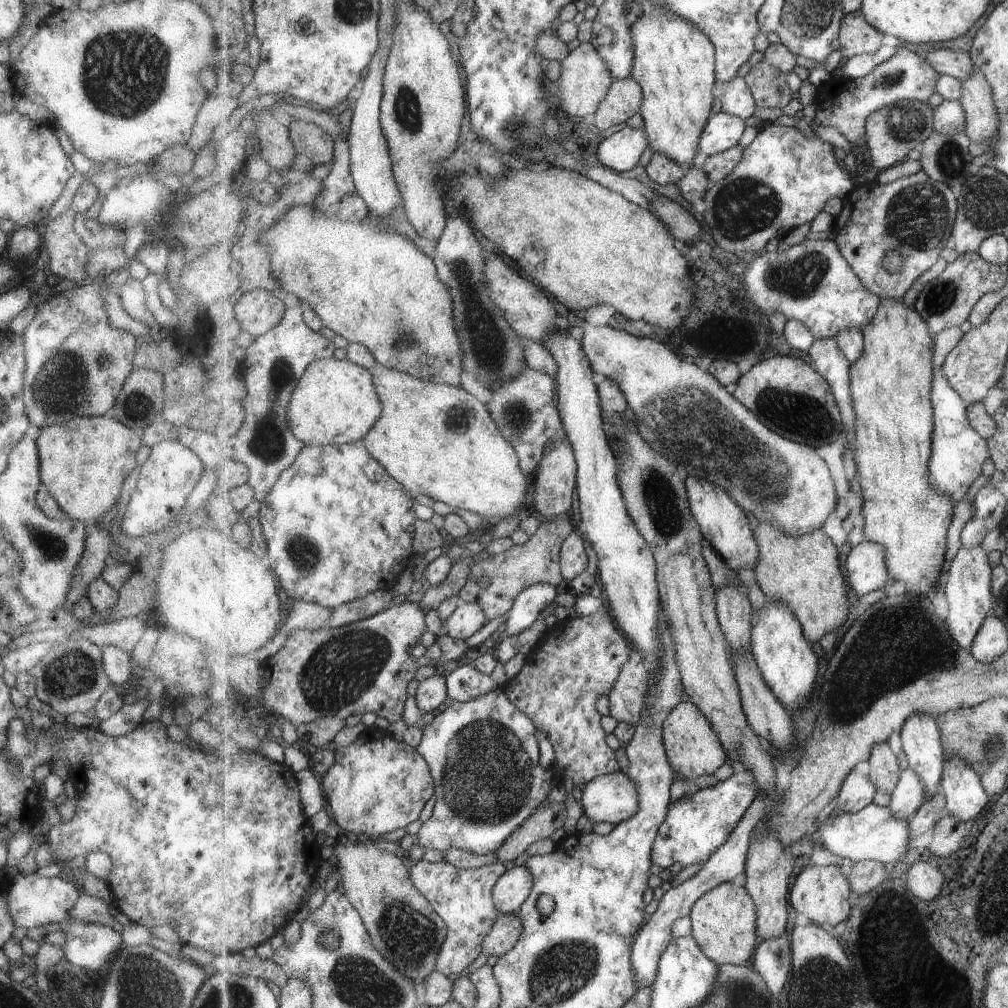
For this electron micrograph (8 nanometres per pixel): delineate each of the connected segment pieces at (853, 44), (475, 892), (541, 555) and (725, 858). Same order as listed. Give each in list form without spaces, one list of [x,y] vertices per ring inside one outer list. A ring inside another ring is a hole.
[[[861,11],[846,14],[840,28],[841,56],[850,59],[863,53],[876,53],[883,46],[883,38],[883,33]]]
[[[424,858],[410,866],[413,884],[429,899],[448,926],[448,937],[441,947],[437,971],[447,976],[462,975],[481,956],[484,938],[501,915],[494,900],[494,888],[507,871],[507,866],[499,860],[478,869],[462,869],[447,862],[432,863]]]
[[[566,516],[554,519],[540,519],[536,532],[529,536],[526,543],[513,545],[507,551],[488,554],[483,560],[474,560],[474,567],[465,588],[460,592],[461,602],[479,603],[485,611],[487,620],[495,620],[497,616],[507,614],[513,608],[516,598],[530,586],[537,583],[553,583],[559,586],[563,582],[561,551],[565,540],[573,533],[573,524]],[[486,575],[490,583],[483,587],[477,578]]]
[[[757,797],[755,802],[750,806],[750,809],[745,813],[737,828],[733,830],[732,836],[725,845],[713,854],[693,877],[682,882],[679,886],[669,889],[660,898],[656,911],[649,916],[647,922],[638,932],[639,936],[632,946],[632,959],[638,976],[638,985],[640,988],[645,988],[654,984],[658,975],[658,966],[667,947],[673,942],[674,934],[672,926],[676,920],[690,916],[693,905],[710,890],[723,883],[736,883],[737,886],[744,886],[746,883],[746,860],[749,854],[750,838],[752,830],[756,824],[764,817],[766,804],[772,801],[770,797]]]

